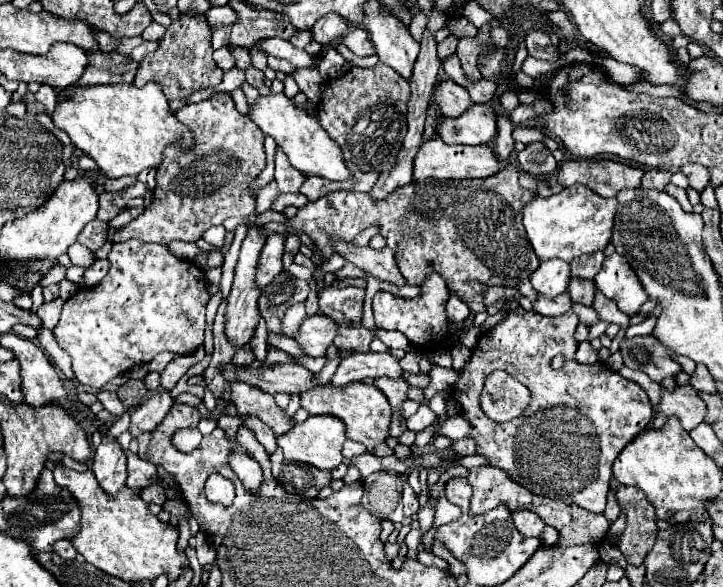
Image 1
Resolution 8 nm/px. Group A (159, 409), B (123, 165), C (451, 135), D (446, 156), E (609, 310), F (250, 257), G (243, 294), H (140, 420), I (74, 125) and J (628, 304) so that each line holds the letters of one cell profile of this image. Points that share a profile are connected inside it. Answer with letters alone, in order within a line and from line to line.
A H
B I
C
D
E
F G
J

